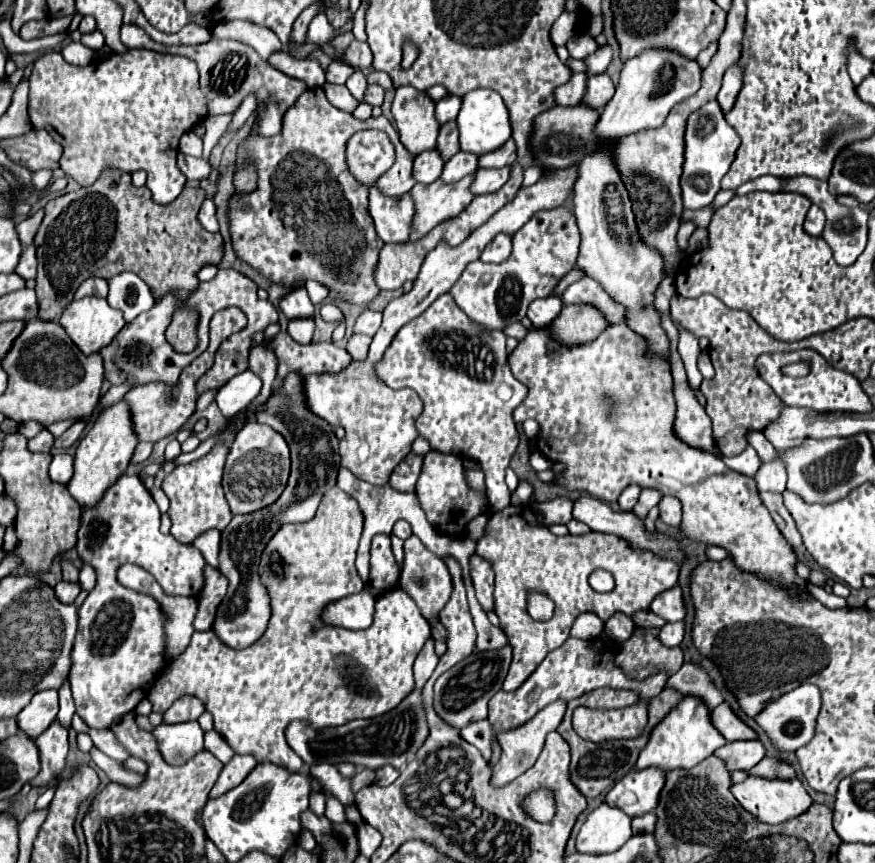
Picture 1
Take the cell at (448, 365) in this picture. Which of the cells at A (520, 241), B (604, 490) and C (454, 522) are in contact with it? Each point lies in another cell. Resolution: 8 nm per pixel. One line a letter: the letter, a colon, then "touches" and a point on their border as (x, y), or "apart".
A: touches (470, 318)
B: touches (521, 382)
C: touches (447, 453)

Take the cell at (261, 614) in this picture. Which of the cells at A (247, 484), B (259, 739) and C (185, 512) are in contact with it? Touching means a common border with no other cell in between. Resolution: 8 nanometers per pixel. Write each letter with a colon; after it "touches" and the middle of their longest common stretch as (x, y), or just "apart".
A: touches (289, 469)
B: touches (222, 600)
C: touches (227, 523)

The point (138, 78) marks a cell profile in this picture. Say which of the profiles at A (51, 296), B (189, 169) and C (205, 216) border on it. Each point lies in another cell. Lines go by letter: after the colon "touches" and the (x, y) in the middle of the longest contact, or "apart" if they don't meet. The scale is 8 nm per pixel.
A: touches (161, 203)
B: touches (179, 168)
C: apart

